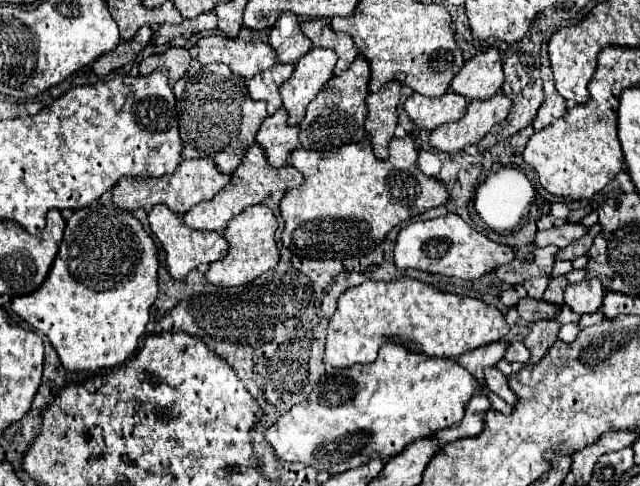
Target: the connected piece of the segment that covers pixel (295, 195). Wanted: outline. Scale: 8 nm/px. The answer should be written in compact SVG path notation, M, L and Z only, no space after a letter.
M411 135L403 139L391 139L389 157L385 161L373 155L369 139L343 145L331 151L295 149L289 155L289 163L303 175L305 181L301 187L285 191L279 203L279 211L285 221L285 229L281 235L283 245L291 253L303 259L347 259L347 257L361 257L361 255L371 253L393 227L433 207L439 207L447 201L447 191L443 189L443 185L423 175L415 167L415 161L417 161L417 147Z

